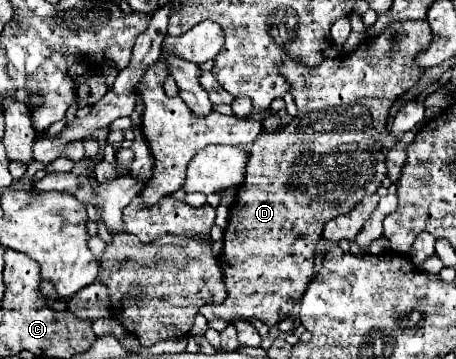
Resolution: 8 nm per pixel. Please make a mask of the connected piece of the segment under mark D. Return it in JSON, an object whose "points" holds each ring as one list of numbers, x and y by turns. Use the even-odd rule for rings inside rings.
{"points":[[426,19,402,21,402,25,394,25,394,29,402,33,394,45,390,45,390,37,366,37,356,52,326,59,318,67,306,67,296,63,296,59,286,59,278,65,292,87,290,93,298,105,298,115,276,133,264,131,258,135,250,149,246,181,236,193,236,207,230,205,224,249,220,253,228,297,222,305,202,305,200,313,208,321,218,317,226,321,258,319,270,327,278,325,290,315,314,277,316,245,322,239,326,221,350,213,362,197,376,193,382,185,382,179,386,177,386,157,378,151,380,145,374,145,374,135,386,129,392,103,412,89,424,75,424,69,420,69,414,59,418,53,426,51,432,41,432,31]]}

